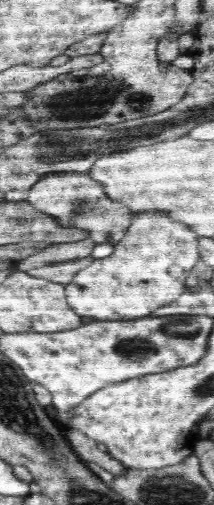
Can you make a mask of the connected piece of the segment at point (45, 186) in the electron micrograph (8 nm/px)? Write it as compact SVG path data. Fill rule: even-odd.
M57 172L45 174L29 191L27 199L37 211L55 215L57 223L63 227L75 227L75 229L89 229L88 240L92 244L112 243L115 245L124 237L125 231L131 225L131 212L123 203L113 201L103 185L91 178L91 174L76 172ZM71 217L71 223L69 223Z

